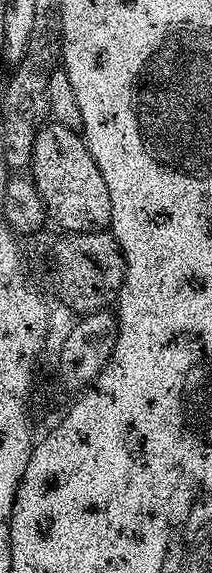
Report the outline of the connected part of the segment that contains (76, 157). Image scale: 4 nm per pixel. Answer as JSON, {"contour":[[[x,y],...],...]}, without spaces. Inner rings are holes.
{"contour":[[[47,123],[35,133],[31,145],[31,173],[35,190],[43,201],[48,218],[63,228],[67,233],[102,233],[111,227],[111,204],[109,203],[109,187],[105,187],[105,179],[87,150],[87,142],[76,130]]]}

